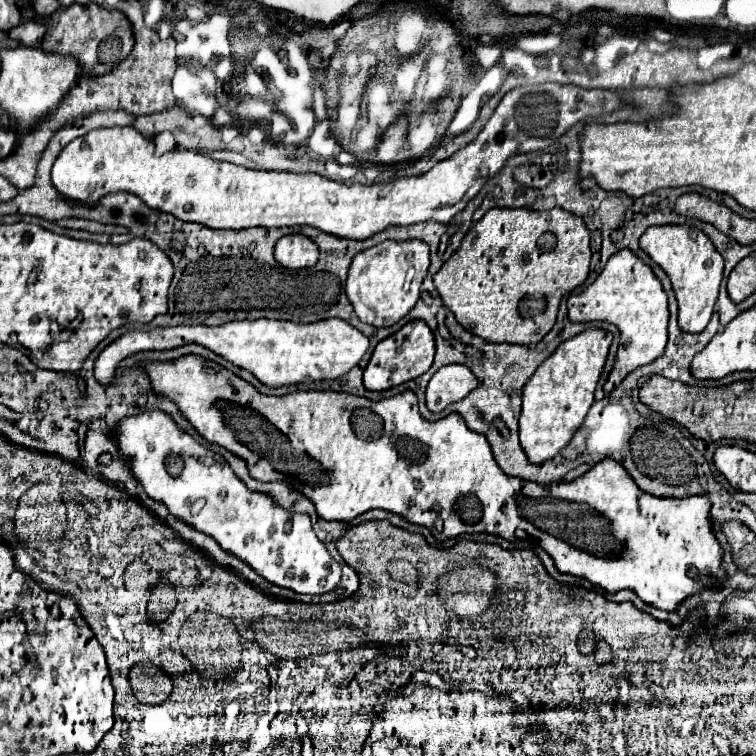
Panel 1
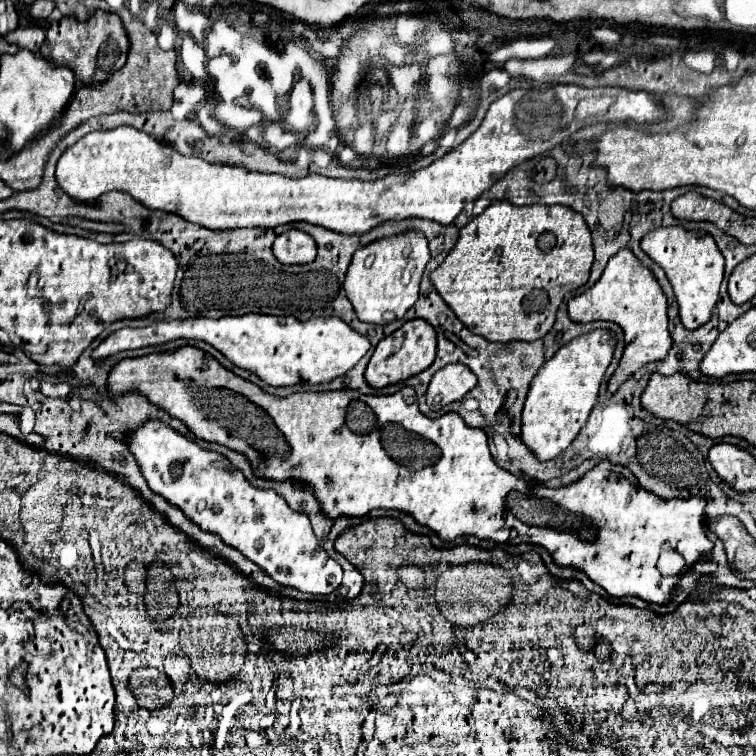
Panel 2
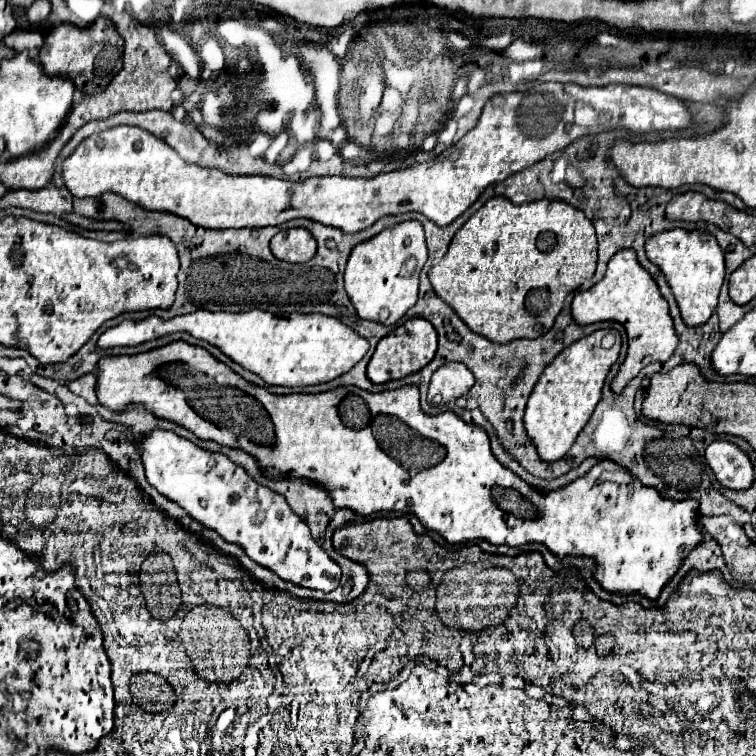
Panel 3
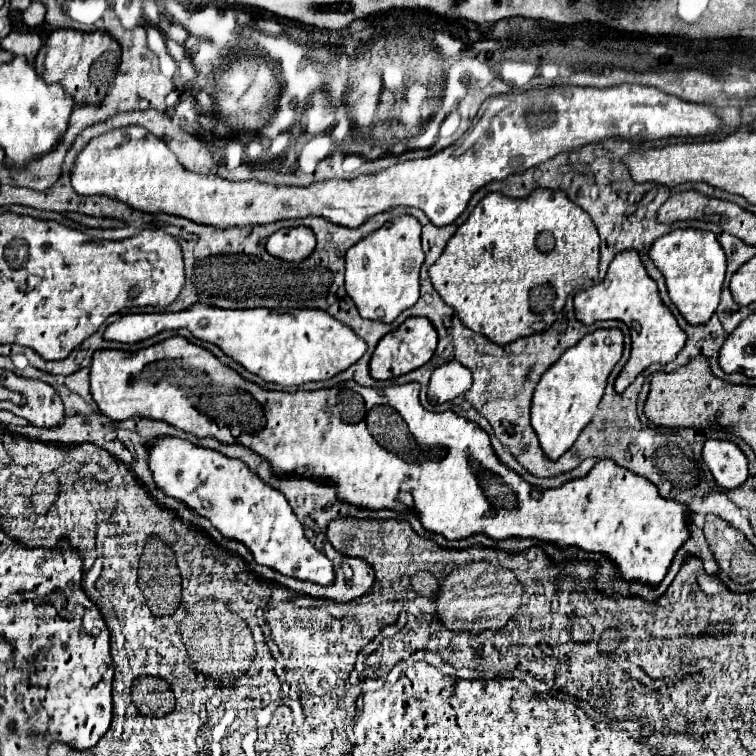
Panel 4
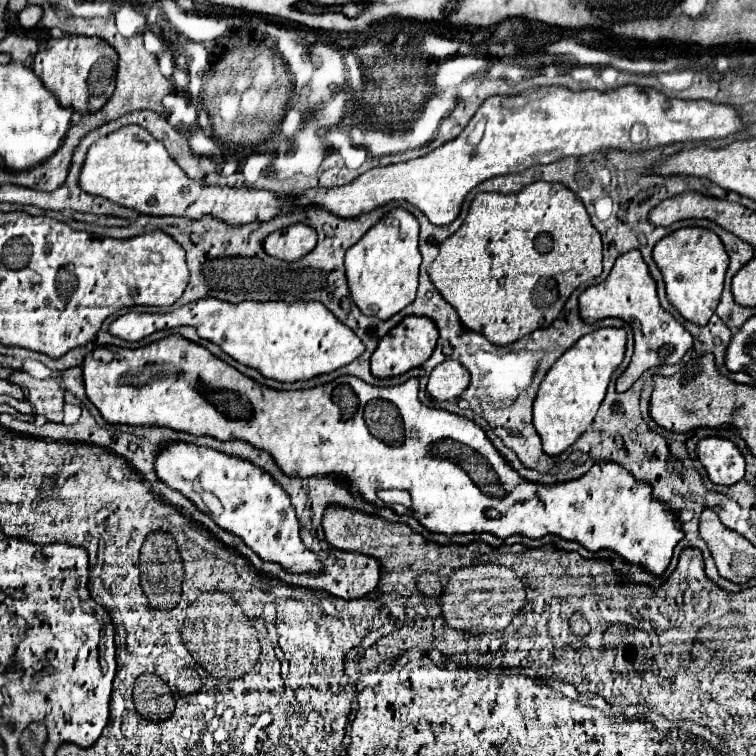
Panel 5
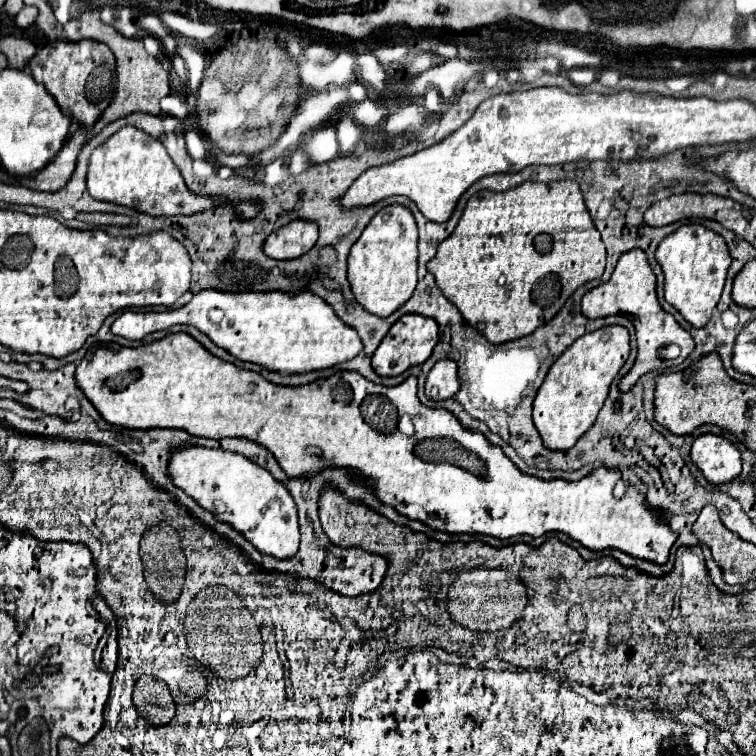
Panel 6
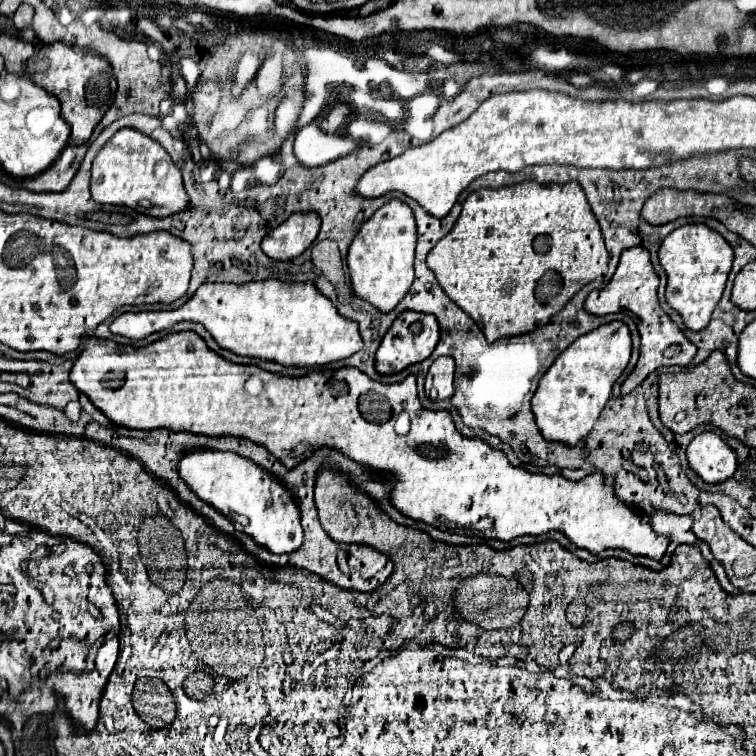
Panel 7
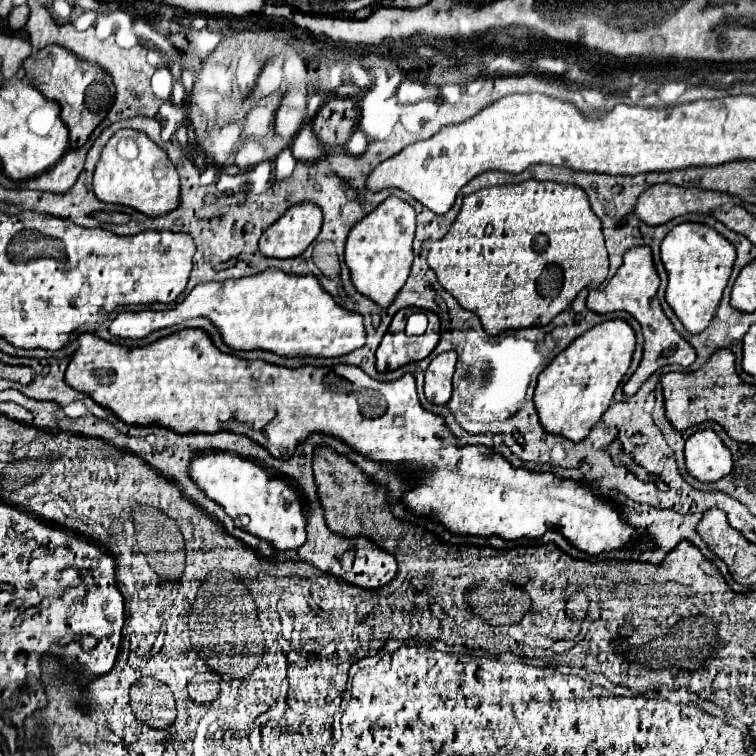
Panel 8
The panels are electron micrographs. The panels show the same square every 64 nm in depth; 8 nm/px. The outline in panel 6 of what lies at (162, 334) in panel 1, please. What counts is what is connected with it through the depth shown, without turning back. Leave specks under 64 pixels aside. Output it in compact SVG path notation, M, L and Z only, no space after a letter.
M206 288L198 292L186 306L166 312L124 312L114 324L112 332L128 340L142 340L144 336L166 330L174 324L192 324L204 332L216 346L228 350L238 360L254 362L284 374L310 372L330 368L352 360L362 352L358 332L344 324L332 306L310 290L296 294L272 292L222 292Z

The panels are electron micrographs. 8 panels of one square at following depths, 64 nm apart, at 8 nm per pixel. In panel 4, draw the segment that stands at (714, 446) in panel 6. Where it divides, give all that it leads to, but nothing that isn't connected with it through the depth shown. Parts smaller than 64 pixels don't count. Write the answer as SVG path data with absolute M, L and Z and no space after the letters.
M706 440L702 458L722 488L738 488L748 478L748 460L734 442Z

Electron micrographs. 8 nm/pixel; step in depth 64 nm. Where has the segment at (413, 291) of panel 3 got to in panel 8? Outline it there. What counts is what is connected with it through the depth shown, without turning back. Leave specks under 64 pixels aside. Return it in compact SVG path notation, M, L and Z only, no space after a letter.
M388 196L376 210L366 214L352 226L352 232L346 238L344 246L344 262L350 268L354 288L372 298L382 308L394 300L396 292L404 286L410 264L412 264L412 240L416 230L416 212L410 204L396 196Z

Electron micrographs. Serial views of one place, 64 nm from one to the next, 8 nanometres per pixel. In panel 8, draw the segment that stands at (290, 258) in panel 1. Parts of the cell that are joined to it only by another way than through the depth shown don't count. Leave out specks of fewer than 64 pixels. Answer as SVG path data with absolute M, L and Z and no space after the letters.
M312 202L288 208L260 238L260 252L268 258L300 256L322 230L322 210Z

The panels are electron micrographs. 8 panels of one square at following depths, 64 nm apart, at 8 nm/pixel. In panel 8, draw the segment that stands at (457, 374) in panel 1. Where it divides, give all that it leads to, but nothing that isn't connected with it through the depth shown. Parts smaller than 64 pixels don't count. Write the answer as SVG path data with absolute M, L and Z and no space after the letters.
M448 350L438 354L428 370L426 370L426 384L424 384L424 392L428 402L432 404L446 404L450 400L452 394L452 374L454 374L454 366L456 366L456 352Z

